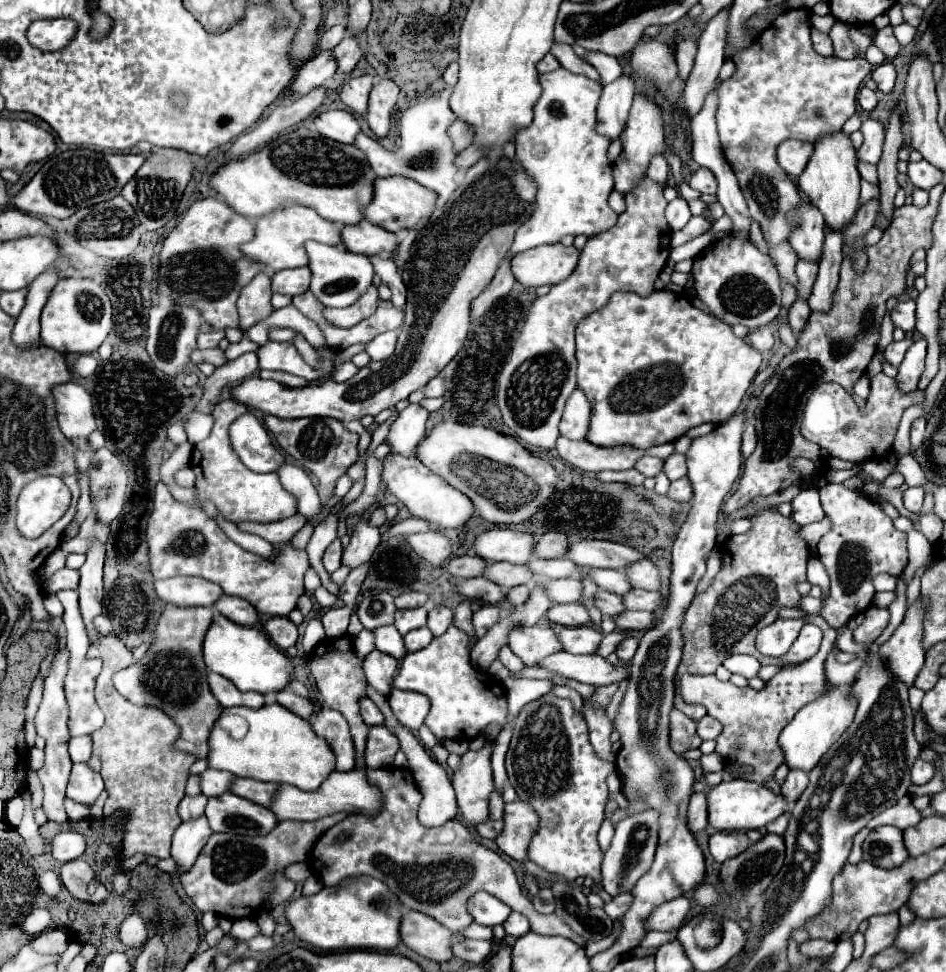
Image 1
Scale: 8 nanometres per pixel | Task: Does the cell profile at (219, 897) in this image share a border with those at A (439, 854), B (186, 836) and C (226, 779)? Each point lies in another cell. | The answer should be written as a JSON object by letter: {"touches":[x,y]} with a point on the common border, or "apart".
{"A":{"touches":[326,830]},"B":{"touches":[197,856]},"C":"apart"}

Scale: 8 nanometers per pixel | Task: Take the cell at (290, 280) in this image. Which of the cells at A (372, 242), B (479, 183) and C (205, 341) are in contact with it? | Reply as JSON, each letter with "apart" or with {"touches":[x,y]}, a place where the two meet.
{"A":"apart","B":{"touches":[300,294]},"C":"apart"}

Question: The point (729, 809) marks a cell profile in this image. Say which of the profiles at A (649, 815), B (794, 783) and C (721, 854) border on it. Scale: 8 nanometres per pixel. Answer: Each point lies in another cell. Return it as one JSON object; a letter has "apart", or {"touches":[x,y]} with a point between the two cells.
{"A":"apart","B":{"touches":[785,800]},"C":{"touches":[730,831]}}

